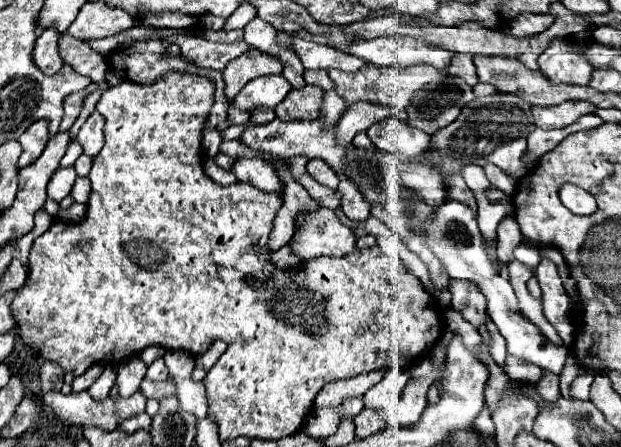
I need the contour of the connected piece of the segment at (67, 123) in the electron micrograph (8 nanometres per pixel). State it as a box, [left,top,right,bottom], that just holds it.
[60,83,98,131]

